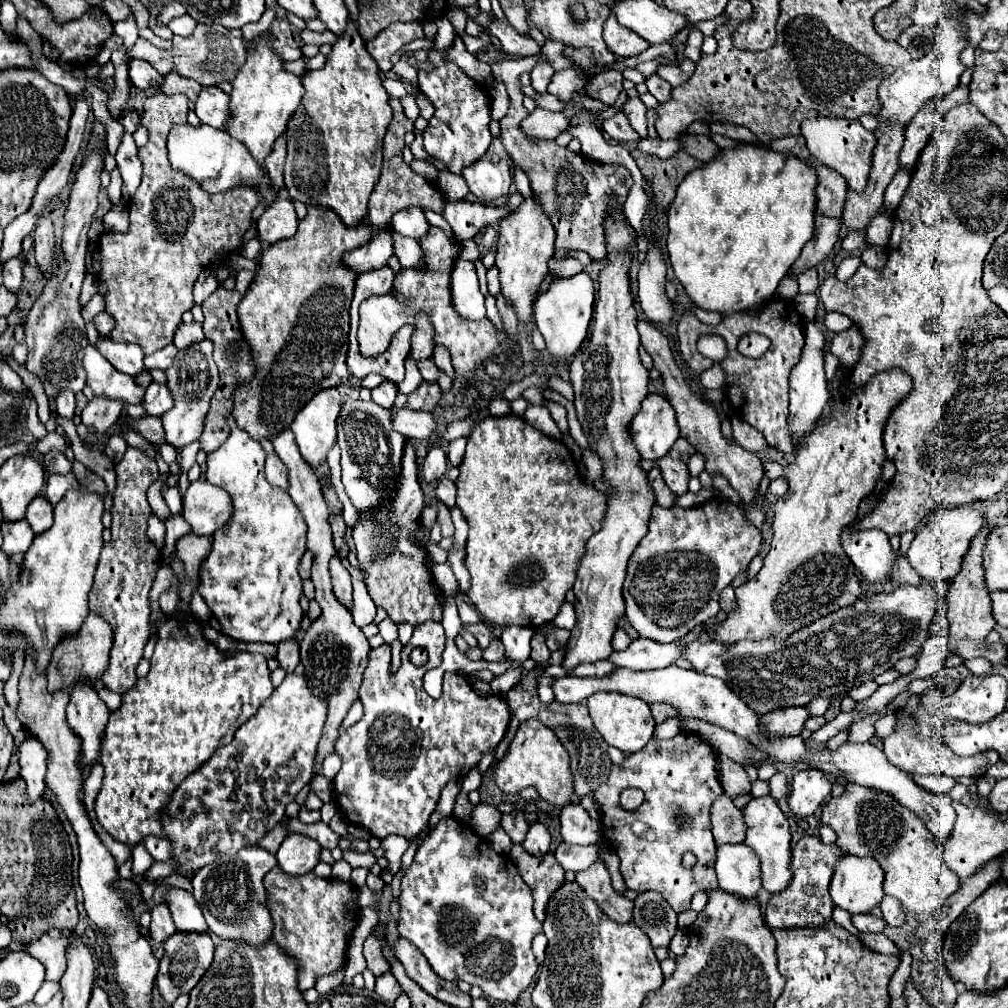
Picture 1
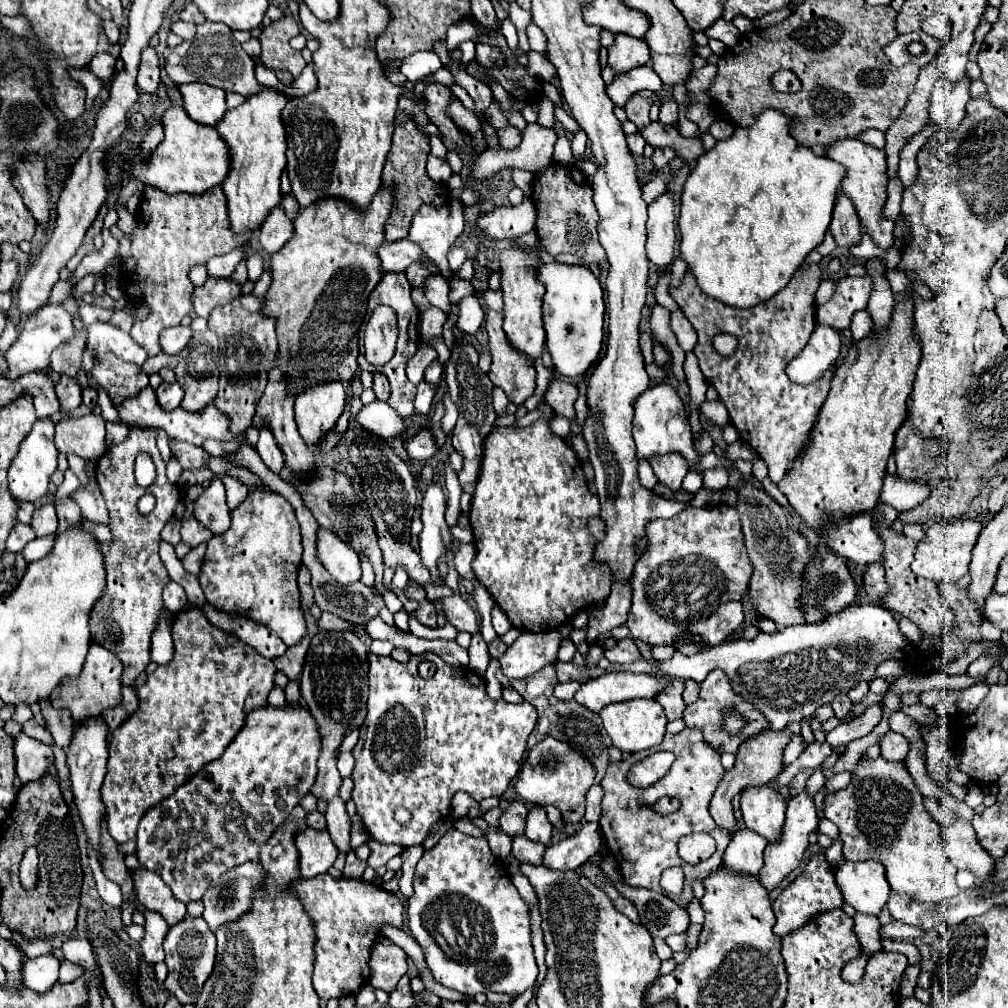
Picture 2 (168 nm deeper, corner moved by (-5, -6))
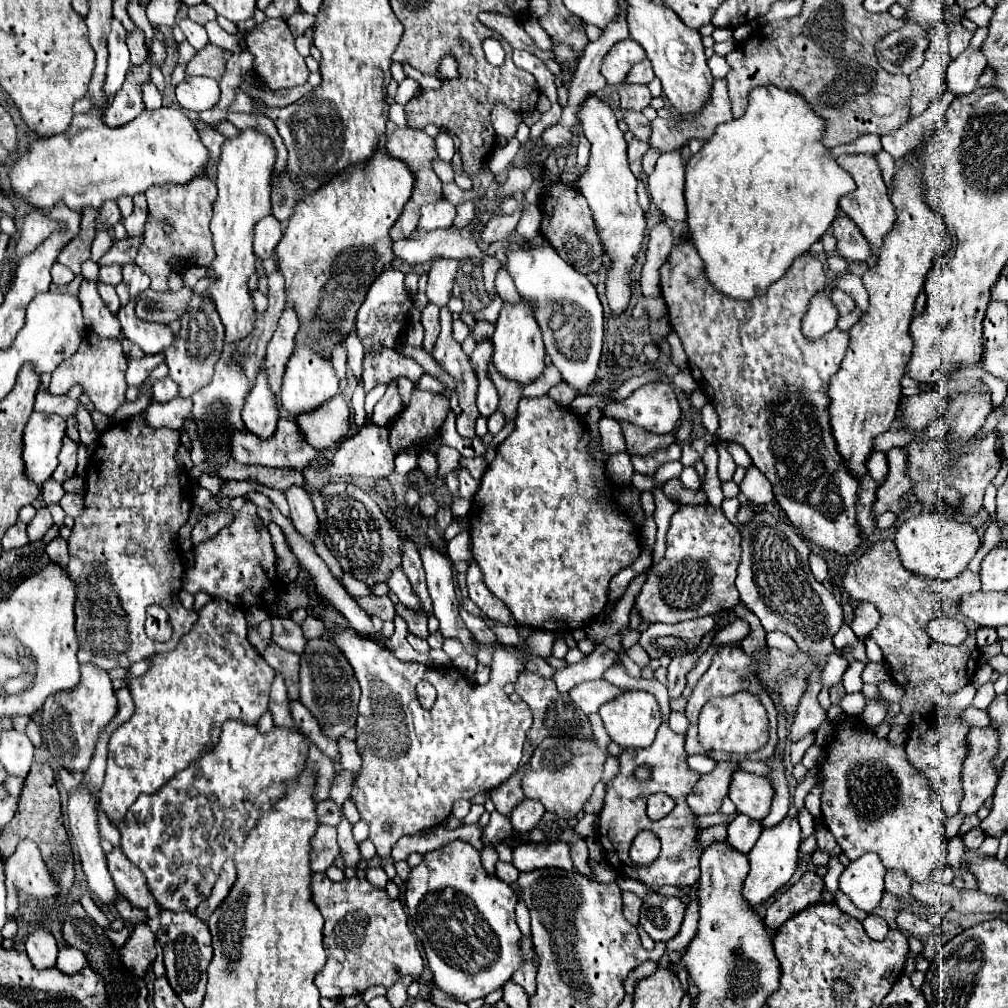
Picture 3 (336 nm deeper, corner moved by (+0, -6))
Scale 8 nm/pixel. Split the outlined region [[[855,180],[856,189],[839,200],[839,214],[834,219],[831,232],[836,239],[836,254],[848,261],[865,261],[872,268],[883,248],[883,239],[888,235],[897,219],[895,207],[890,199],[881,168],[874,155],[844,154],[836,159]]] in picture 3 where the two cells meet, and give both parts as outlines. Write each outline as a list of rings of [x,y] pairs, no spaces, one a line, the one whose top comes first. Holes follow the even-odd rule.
[[[844,154],[836,159],[836,163],[841,165],[855,180],[856,189],[853,193],[845,195],[839,200],[839,213],[850,217],[859,227],[871,250],[872,262],[868,263],[868,268],[872,268],[875,260],[883,248],[883,239],[888,235],[895,220],[897,219],[895,207],[890,199],[889,188],[886,186],[881,168],[879,167],[874,155],[866,154]]]
[[[839,213],[832,223],[831,232],[836,239],[836,254],[852,262],[873,261],[865,237],[850,217]]]

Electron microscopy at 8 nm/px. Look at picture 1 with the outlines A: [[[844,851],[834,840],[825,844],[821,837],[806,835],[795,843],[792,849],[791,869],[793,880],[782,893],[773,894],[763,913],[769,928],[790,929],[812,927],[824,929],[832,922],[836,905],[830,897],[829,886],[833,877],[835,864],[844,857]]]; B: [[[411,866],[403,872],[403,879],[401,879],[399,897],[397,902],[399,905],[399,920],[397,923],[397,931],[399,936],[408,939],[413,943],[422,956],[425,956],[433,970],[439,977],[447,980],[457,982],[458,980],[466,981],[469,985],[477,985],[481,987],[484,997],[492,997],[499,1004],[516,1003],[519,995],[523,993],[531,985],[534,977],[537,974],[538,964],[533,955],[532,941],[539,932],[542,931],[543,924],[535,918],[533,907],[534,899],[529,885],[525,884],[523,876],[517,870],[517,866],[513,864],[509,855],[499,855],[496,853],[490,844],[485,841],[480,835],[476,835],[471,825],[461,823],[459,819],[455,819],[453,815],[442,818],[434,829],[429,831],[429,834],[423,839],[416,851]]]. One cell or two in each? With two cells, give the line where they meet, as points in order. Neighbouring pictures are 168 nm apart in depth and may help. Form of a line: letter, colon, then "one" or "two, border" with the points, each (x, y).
A: one
B: one

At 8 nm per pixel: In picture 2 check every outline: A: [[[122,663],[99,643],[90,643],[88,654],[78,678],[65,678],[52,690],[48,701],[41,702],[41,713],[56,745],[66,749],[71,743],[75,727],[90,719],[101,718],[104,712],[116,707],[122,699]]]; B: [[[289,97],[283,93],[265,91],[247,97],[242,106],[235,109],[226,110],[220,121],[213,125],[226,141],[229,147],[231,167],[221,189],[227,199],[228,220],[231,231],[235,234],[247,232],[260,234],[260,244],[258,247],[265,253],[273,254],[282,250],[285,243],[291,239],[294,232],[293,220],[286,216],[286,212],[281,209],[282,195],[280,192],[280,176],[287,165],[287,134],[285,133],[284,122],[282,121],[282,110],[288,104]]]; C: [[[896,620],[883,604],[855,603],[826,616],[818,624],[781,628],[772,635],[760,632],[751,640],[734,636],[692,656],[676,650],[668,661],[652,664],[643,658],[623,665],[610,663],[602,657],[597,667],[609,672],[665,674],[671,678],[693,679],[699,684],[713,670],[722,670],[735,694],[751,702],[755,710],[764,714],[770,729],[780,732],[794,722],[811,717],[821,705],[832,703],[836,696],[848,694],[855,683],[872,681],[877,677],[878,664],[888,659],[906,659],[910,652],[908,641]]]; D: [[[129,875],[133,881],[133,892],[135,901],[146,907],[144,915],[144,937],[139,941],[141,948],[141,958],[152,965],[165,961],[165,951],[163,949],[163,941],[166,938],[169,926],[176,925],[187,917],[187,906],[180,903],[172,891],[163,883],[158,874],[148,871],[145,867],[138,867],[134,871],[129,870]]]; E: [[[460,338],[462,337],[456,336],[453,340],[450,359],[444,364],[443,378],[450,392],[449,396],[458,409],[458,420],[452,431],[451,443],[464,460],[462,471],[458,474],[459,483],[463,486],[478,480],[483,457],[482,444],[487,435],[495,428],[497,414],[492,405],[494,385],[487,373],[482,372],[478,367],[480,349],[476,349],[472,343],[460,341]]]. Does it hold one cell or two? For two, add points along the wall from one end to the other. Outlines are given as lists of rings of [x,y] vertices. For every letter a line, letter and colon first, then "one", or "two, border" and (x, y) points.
A: two, border (48, 700), (55, 708), (66, 709), (69, 712), (71, 721), (76, 726)
B: two, border (280, 206), (276, 206), (265, 217), (257, 232)
C: one
D: two, border (146, 910), (149, 909), (156, 912), (168, 926)
E: one

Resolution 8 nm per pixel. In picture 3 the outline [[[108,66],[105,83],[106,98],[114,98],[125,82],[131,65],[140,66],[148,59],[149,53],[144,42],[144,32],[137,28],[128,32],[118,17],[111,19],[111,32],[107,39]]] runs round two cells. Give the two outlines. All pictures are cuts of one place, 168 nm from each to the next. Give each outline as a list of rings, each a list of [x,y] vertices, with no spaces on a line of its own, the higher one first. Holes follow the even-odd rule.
[[[118,17],[111,19],[111,32],[107,39],[108,66],[105,83],[106,98],[114,98],[115,93],[120,91],[125,82],[128,70],[131,68],[130,51],[127,47],[127,33],[123,23]]]
[[[137,28],[132,32],[127,32],[127,47],[130,51],[130,60],[133,66],[140,66],[148,59],[149,53],[144,42],[144,32]]]

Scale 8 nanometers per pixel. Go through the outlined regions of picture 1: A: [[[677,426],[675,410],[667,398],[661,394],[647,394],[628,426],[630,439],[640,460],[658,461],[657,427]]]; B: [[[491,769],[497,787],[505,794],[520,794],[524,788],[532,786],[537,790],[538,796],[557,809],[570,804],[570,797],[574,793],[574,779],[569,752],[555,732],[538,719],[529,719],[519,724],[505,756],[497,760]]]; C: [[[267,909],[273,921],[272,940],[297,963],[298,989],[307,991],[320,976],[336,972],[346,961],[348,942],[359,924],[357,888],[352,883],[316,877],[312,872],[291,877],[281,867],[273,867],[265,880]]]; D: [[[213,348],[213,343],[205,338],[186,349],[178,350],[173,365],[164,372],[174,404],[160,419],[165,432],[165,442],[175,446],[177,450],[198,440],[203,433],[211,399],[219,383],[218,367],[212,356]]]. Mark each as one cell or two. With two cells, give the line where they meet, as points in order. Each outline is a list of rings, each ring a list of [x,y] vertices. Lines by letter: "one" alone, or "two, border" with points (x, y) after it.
A: one
B: one
C: one
D: one

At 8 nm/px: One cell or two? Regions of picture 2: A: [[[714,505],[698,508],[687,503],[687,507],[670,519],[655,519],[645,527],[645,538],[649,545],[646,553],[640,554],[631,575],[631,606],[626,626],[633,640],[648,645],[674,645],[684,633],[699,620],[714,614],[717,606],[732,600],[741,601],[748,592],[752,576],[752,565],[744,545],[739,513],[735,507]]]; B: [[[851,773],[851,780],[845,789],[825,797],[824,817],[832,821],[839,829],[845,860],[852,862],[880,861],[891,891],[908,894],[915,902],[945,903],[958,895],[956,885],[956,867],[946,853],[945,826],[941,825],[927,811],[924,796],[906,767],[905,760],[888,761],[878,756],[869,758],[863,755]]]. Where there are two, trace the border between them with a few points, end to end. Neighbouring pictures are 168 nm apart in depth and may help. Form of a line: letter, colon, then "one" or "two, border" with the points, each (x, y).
A: one
B: one

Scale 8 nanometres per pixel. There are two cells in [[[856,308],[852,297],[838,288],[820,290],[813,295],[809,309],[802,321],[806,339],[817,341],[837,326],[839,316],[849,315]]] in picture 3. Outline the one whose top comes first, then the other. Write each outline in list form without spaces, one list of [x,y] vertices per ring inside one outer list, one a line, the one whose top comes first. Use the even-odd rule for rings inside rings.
[[[838,288],[829,289],[830,302],[833,302],[833,306],[837,308],[838,315],[849,315],[856,308],[855,301],[852,297]]]
[[[820,290],[813,295],[809,309],[802,321],[802,332],[806,339],[817,341],[833,331],[839,319],[837,308],[830,302],[830,292]]]

